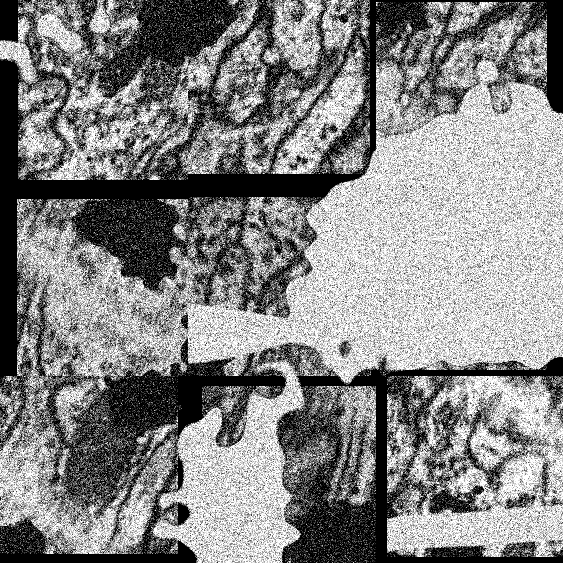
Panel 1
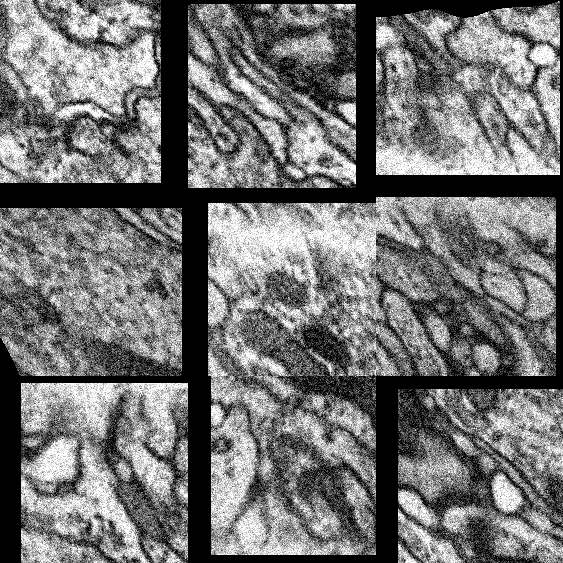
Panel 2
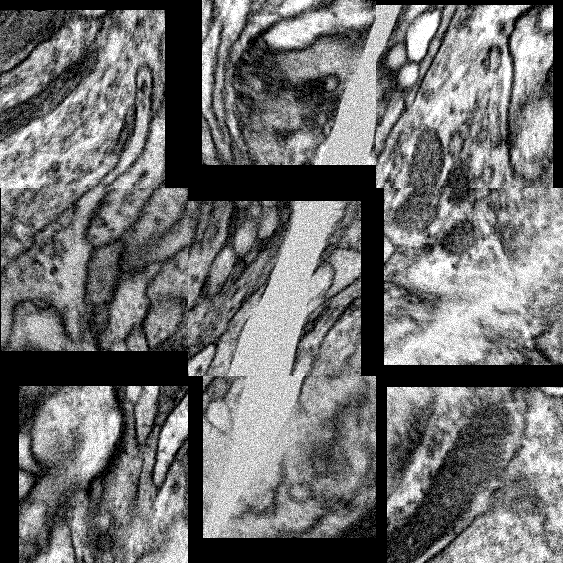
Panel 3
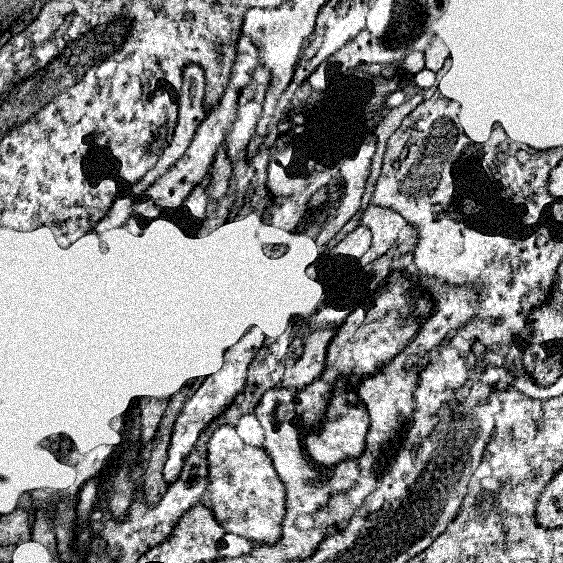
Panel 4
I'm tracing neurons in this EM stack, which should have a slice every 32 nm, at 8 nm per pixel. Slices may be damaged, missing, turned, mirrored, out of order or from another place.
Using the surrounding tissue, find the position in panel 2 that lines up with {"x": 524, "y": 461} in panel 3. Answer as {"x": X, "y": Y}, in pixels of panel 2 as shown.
{"x": 6, "y": 52}

